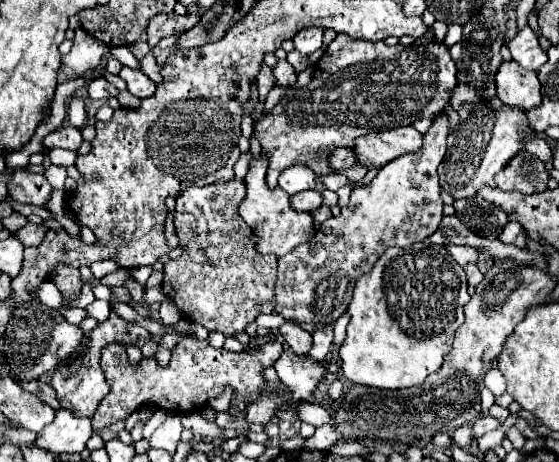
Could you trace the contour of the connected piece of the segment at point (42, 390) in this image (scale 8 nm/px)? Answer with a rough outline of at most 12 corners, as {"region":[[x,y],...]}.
{"region":[[44,381],[20,383],[50,407],[60,407],[54,389]]}

